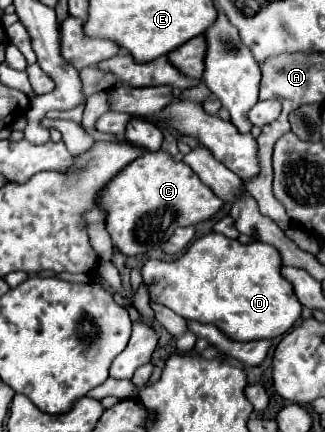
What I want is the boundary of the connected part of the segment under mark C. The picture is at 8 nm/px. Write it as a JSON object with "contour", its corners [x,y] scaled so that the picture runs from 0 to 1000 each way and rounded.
{"contour":[[[443,354],[357,400],[295,456],[295,484],[326,493],[326,530],[351,572],[394,595],[492,576],[535,530],[646,507],[689,475],[640,428],[566,377],[542,377],[517,354]]]}

